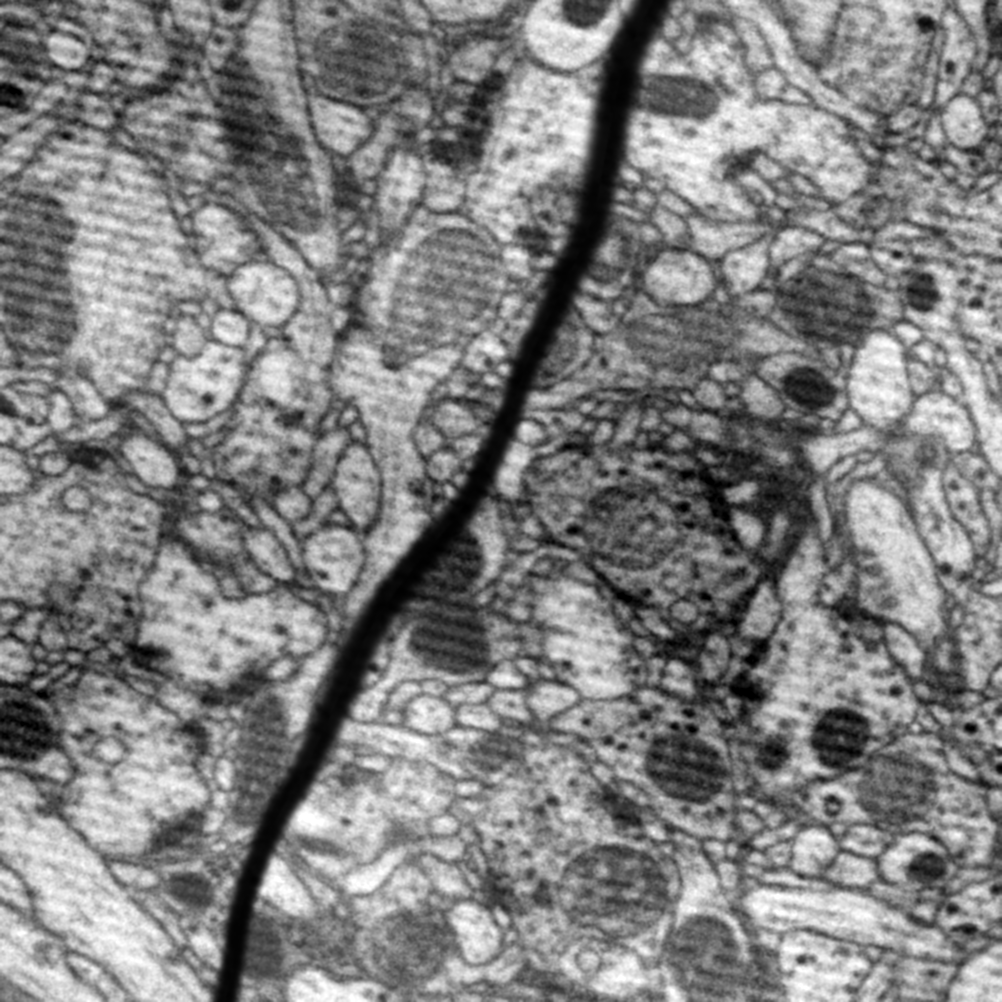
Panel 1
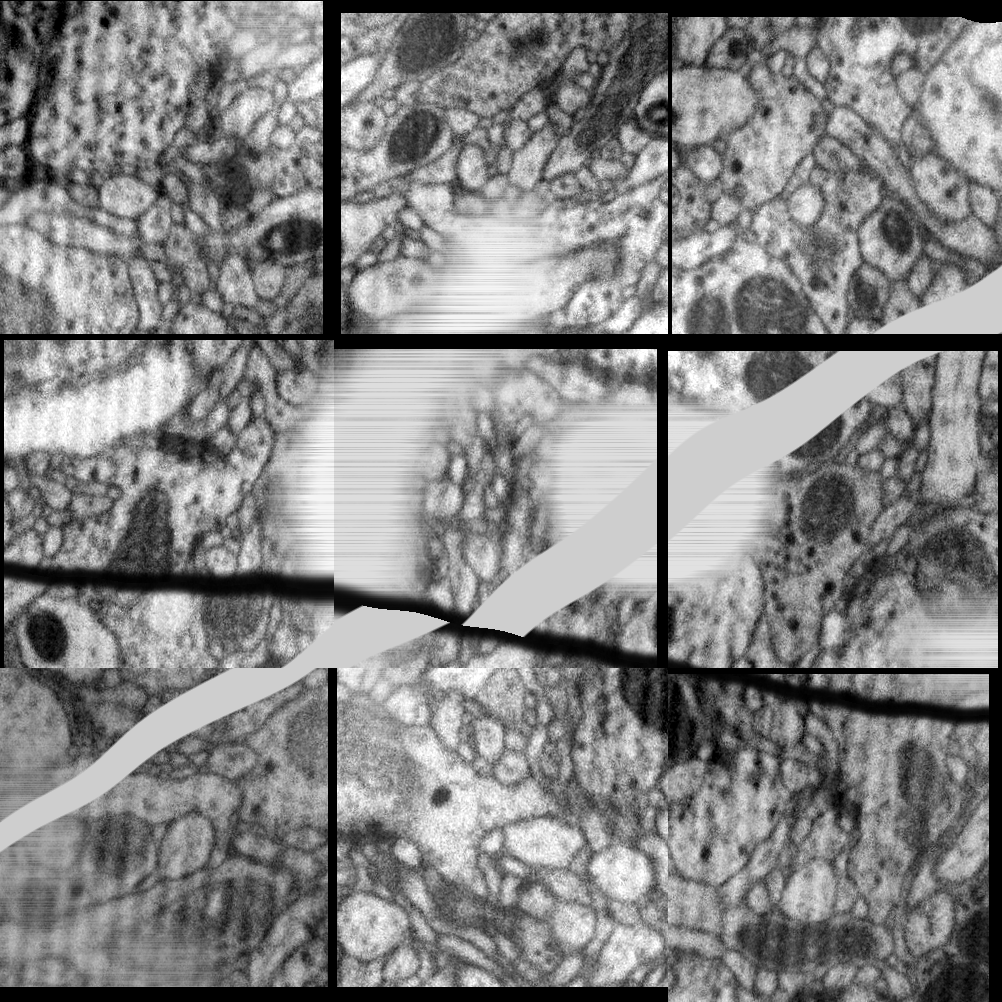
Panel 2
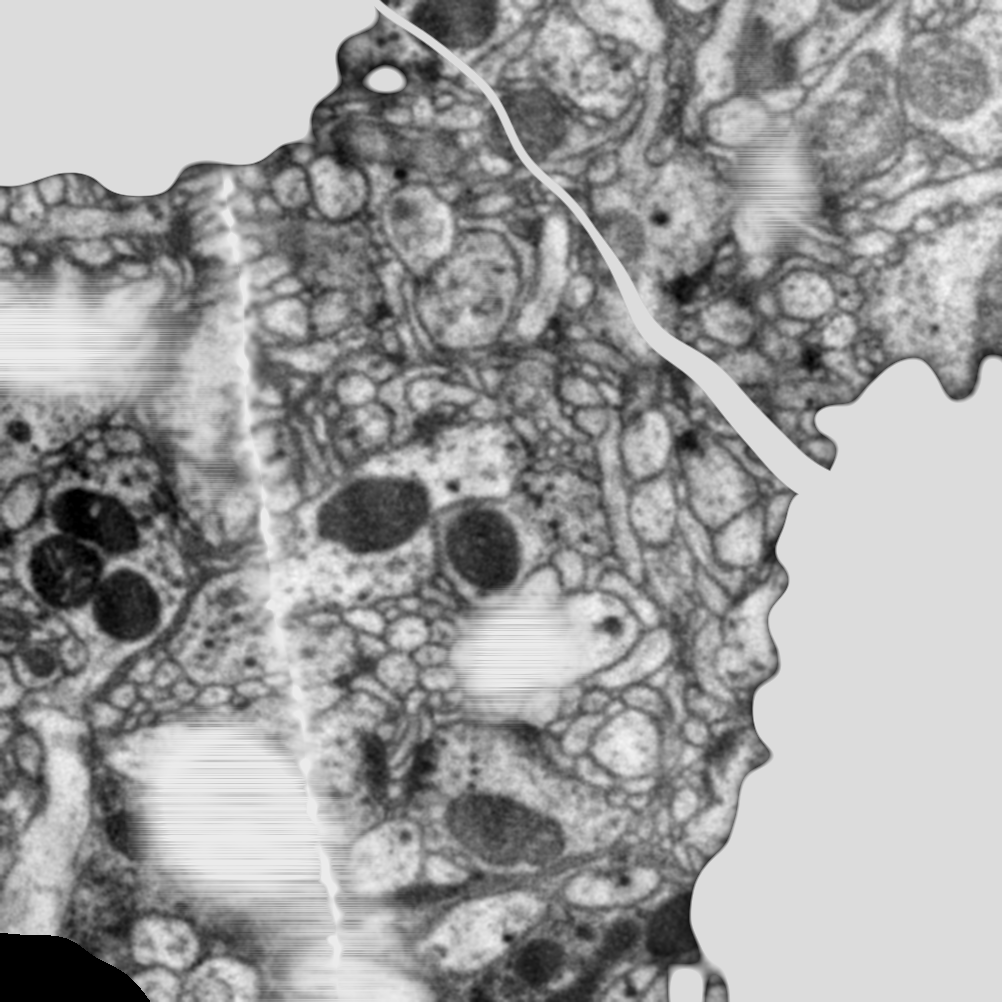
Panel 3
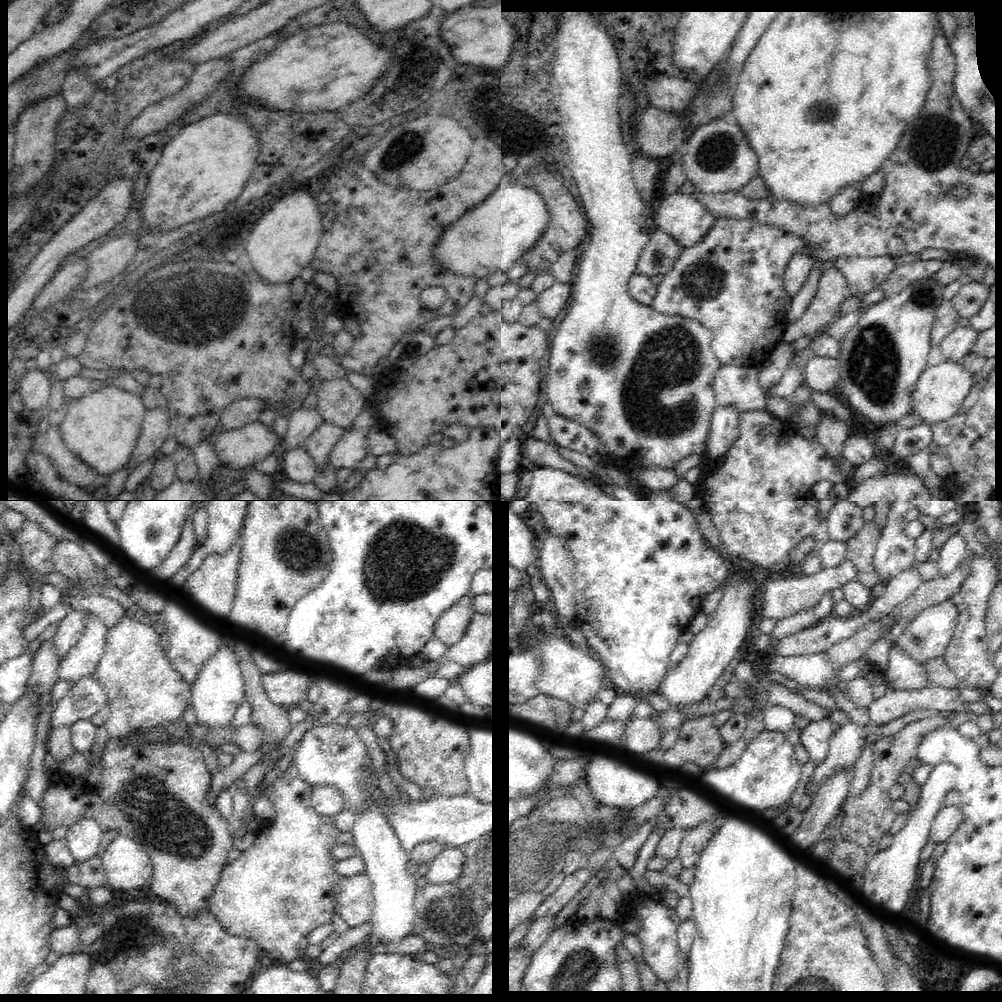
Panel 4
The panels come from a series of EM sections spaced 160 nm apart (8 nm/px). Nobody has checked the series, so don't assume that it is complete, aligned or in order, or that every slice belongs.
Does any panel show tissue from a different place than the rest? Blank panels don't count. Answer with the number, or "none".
none

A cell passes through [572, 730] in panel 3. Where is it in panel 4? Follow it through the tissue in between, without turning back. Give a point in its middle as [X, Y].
[155, 432]

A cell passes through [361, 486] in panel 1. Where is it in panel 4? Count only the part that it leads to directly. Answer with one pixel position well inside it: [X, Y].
[216, 691]

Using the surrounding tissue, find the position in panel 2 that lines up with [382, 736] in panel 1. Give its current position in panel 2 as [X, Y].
[817, 753]

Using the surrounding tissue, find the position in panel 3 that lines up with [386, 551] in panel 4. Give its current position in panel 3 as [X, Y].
[404, 515]

